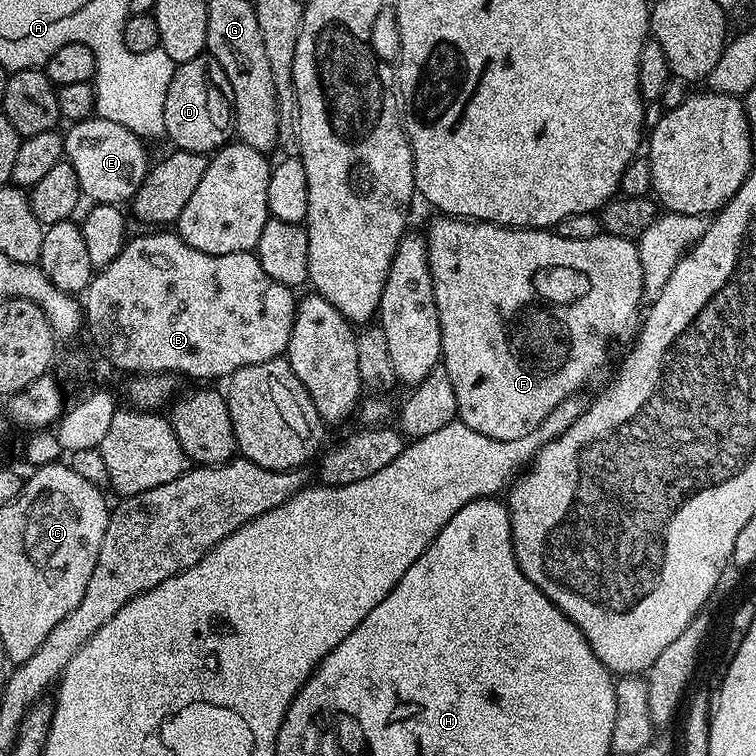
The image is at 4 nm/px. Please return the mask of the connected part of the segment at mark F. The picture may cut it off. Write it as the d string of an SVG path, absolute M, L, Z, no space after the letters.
M459 216L435 217L437 220L426 231L428 241L428 265L430 278L434 282L434 302L438 306L438 322L442 330L442 367L453 383L457 398L456 415L470 430L486 434L495 440L513 440L529 436L544 423L567 396L577 395L580 387L608 360L608 351L619 340L631 341L638 332L638 321L642 316L640 299L646 296L642 282L642 262L638 258L636 244L626 238L601 234L594 238L562 238L547 228L503 228L500 224L487 224L484 220L461 220Z

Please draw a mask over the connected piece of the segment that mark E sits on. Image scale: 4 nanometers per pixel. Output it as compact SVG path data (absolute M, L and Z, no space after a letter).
M89 118L78 120L64 136L64 155L78 174L81 193L98 204L119 204L131 201L142 186L150 160L144 157L145 141L118 122Z

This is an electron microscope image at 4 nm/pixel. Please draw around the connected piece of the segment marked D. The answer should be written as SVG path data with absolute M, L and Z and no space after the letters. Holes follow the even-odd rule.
M211 54L190 58L190 62L176 65L170 90L166 90L164 130L182 152L215 153L229 143L234 132L232 91L230 82ZM229 135L229 136L228 136Z

